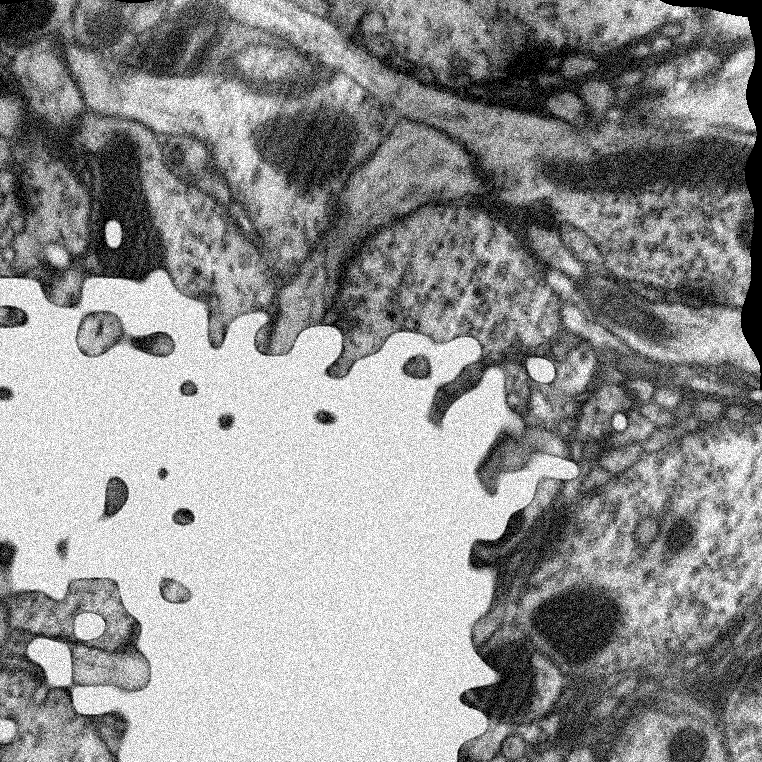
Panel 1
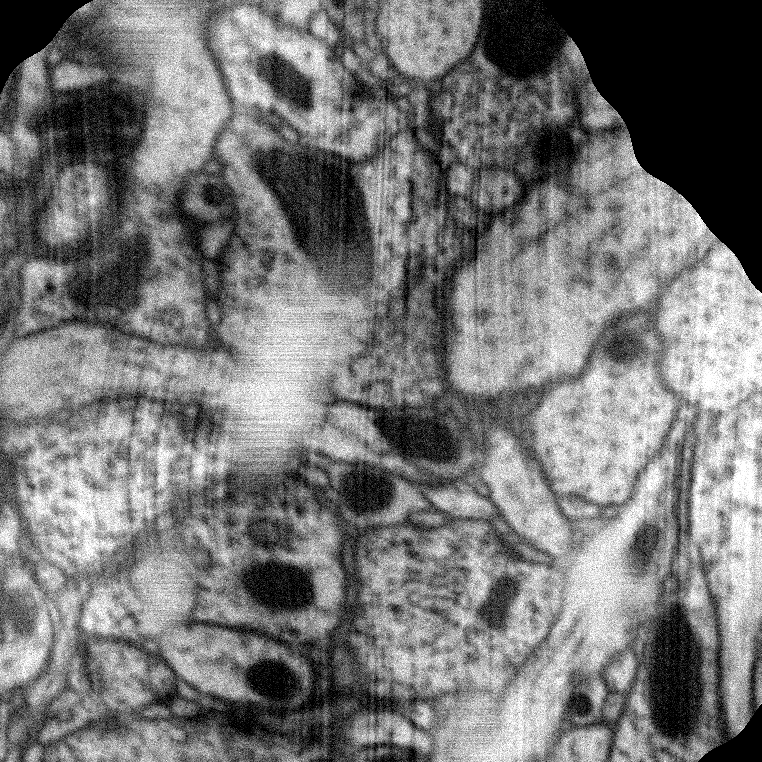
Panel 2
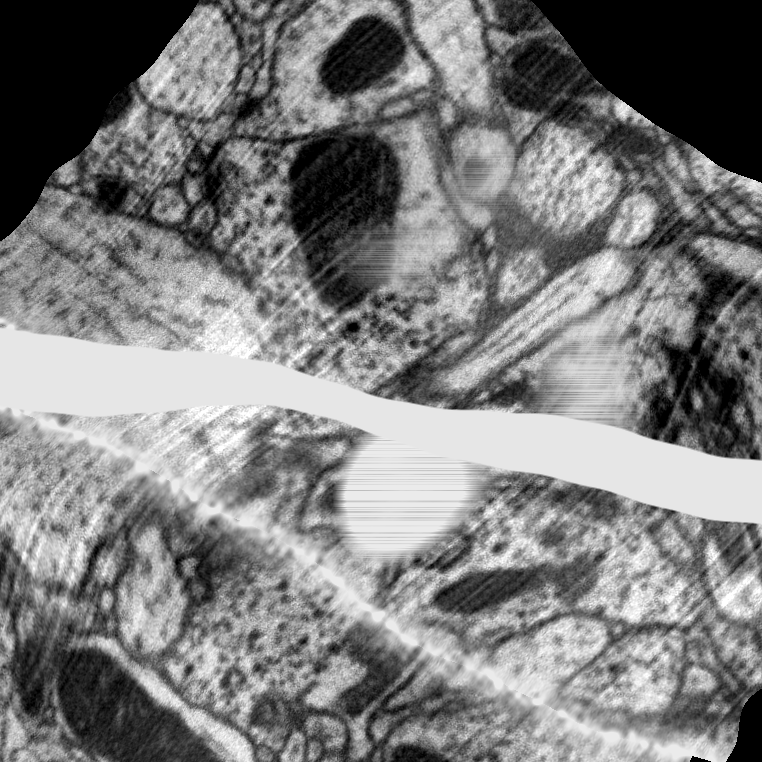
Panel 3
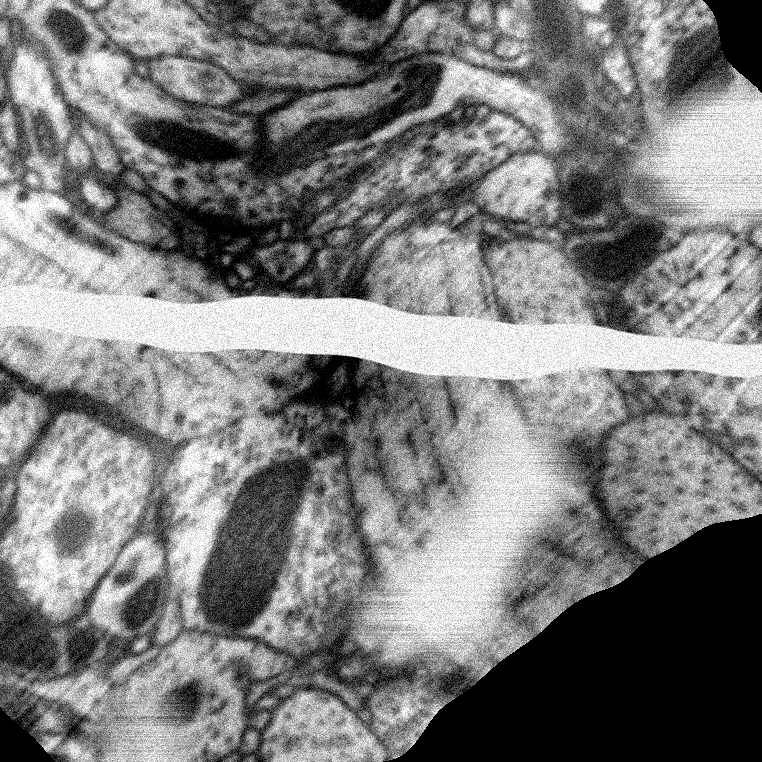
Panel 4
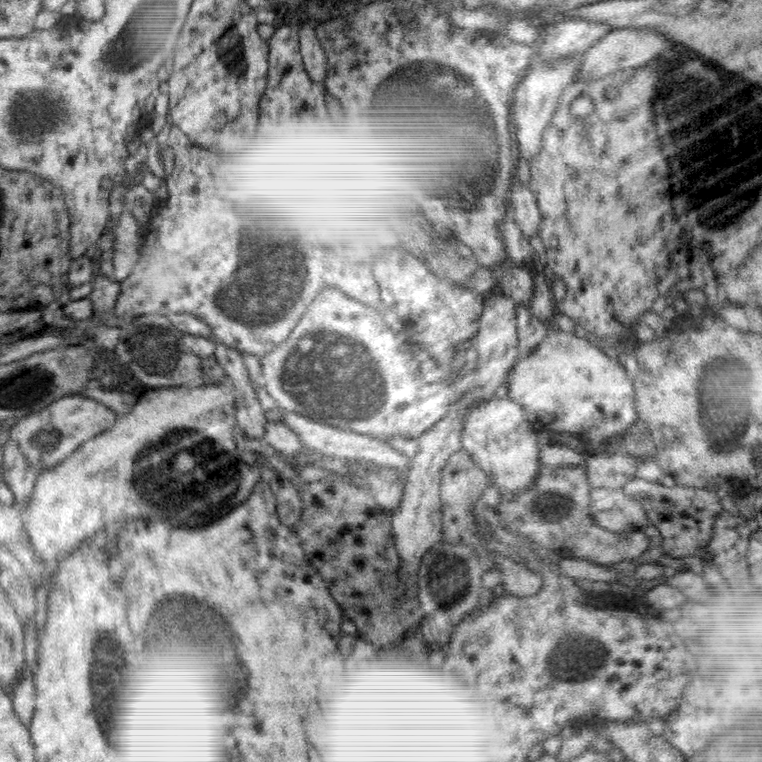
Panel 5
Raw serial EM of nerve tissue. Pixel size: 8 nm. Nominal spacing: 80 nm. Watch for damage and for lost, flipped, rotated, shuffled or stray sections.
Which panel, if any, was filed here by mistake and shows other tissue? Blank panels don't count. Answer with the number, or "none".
5

